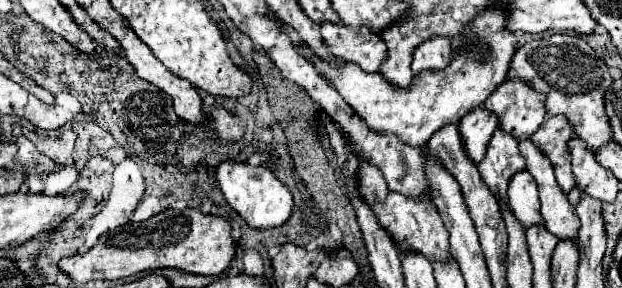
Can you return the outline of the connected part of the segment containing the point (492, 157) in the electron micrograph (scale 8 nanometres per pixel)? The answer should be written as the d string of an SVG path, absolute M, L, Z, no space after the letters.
M494 132L486 158L478 164L480 176L488 190L498 198L498 204L508 204L508 182L516 172L526 170L526 160L520 156L518 140L500 132Z

